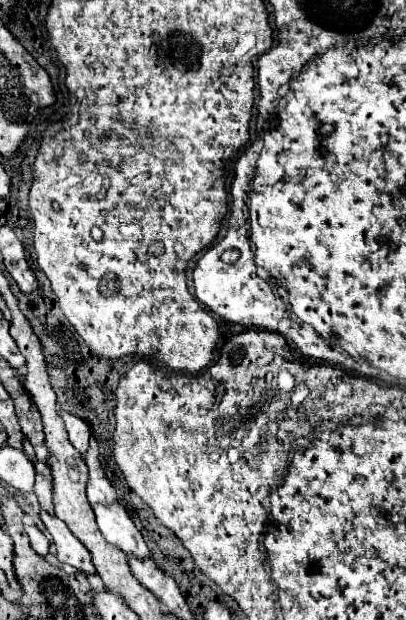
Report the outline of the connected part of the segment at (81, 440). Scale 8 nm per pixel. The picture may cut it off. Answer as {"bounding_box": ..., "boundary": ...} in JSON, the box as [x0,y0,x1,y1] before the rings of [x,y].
{"bounding_box":[61,412,91,452],"boundary":[[[63,412],[61,414],[61,420],[63,420],[65,428],[67,428],[67,434],[69,434],[71,444],[79,452],[87,452],[87,448],[89,448],[89,436],[91,436],[89,426],[81,418],[77,418],[77,416],[69,414],[69,412]]]}

